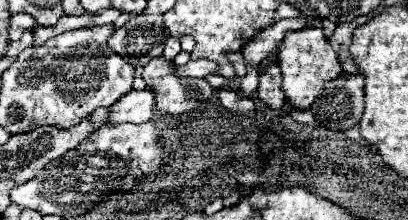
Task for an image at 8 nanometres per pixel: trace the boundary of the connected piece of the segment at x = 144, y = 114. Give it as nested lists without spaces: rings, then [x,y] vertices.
[[[152,89],[130,91],[116,105],[112,105],[112,113],[108,123],[146,123],[152,119],[156,99]]]

